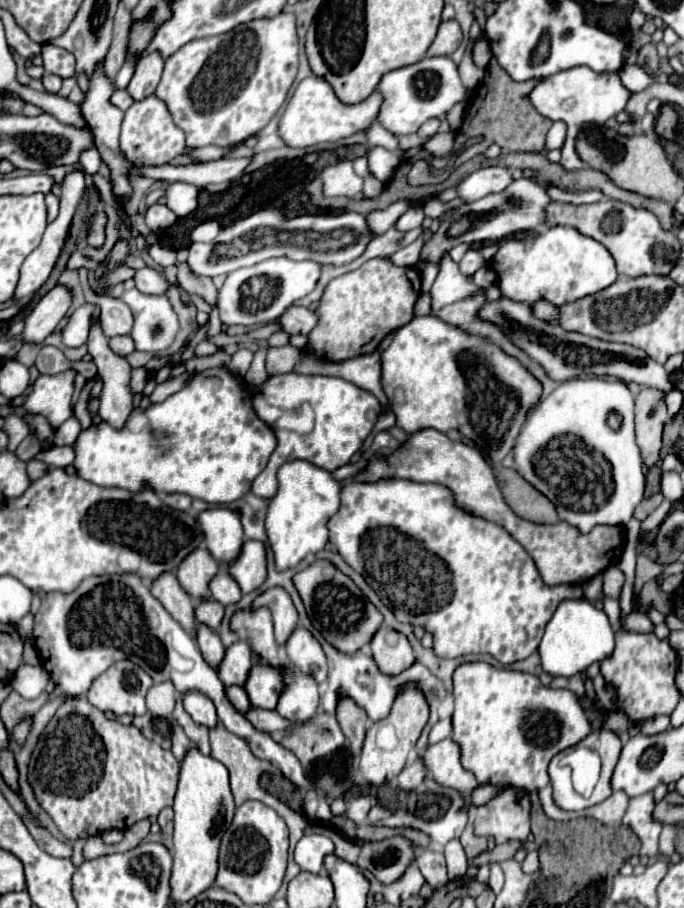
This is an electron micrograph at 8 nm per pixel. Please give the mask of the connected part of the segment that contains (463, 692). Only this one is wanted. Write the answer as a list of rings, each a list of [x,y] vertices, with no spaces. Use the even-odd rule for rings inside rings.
[[[468,661],[458,665],[452,677],[454,685],[454,715],[452,741],[460,747],[460,761],[464,769],[472,771],[480,785],[498,783],[522,791],[536,791],[550,783],[548,765],[552,757],[568,747],[574,747],[582,737],[592,733],[592,725],[580,707],[580,701],[570,689],[552,689],[542,685],[532,673],[518,673],[510,669],[496,669],[484,661]]]

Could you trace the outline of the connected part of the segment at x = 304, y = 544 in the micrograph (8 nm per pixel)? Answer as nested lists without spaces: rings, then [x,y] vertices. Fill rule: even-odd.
[[[292,461],[278,471],[278,493],[270,501],[266,515],[266,535],[278,571],[296,567],[302,559],[316,555],[328,541],[326,521],[340,507],[342,483],[330,471],[318,469],[308,461]]]

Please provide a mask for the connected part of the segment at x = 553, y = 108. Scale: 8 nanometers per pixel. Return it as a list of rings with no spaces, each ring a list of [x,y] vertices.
[[[574,67],[556,75],[546,77],[540,81],[534,91],[530,93],[530,99],[534,107],[548,119],[552,121],[564,121],[568,125],[568,135],[562,147],[562,161],[560,165],[564,169],[582,169],[584,163],[578,159],[575,150],[576,133],[584,123],[606,123],[610,117],[616,117],[620,111],[626,109],[632,93],[624,87],[622,79],[618,73],[594,73],[592,69],[586,67]]]

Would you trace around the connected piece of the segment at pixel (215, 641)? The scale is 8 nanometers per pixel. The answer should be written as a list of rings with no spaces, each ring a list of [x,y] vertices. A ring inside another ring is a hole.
[[[198,623],[196,625],[196,643],[200,647],[200,653],[204,655],[206,663],[210,663],[214,669],[216,665],[222,661],[224,657],[224,645],[220,641],[220,637],[208,627],[208,625],[202,625]]]

